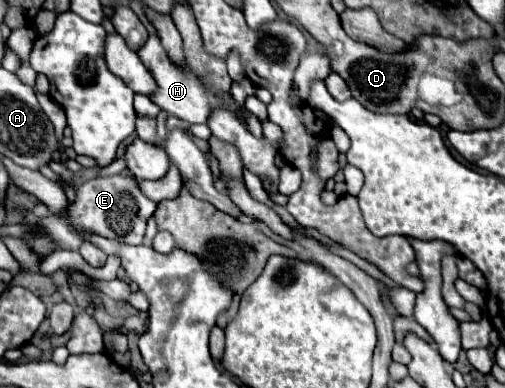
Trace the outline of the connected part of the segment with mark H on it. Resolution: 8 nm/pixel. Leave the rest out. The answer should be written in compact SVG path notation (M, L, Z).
M151 35L145 41L145 45L137 51L137 55L139 55L139 59L149 69L149 73L153 75L153 79L157 83L157 89L149 97L163 111L167 111L167 113L171 113L171 115L175 115L175 117L179 117L181 121L187 121L187 123L207 123L207 119L211 115L211 109L215 105L227 107L231 113L235 113L235 101L233 101L231 95L213 95L213 93L209 93L203 87L203 83L199 83L199 79L189 73L189 69L183 71L183 69L175 67L173 63L169 63L167 53L163 51L163 45L161 45L157 35Z

